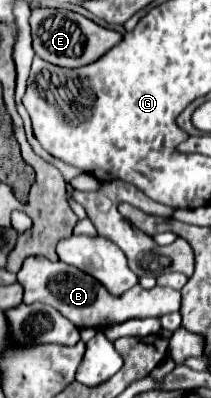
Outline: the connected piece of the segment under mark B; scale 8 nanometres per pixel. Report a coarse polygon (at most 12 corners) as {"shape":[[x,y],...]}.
{"shape":[[26,257],[24,303],[48,303],[78,329],[160,317],[180,291],[112,295],[62,261]]}

